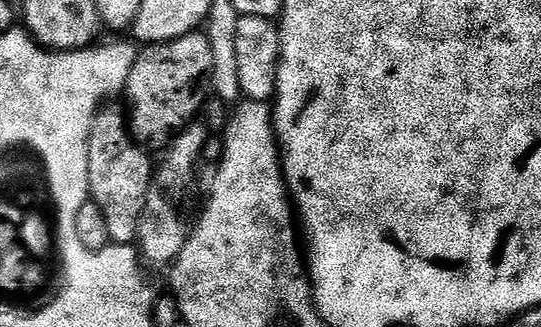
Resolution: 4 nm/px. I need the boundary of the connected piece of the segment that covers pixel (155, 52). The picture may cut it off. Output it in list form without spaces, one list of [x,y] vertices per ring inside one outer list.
[[[197,30],[182,38],[174,38],[165,44],[149,44],[137,55],[134,66],[130,70],[128,85],[124,87],[123,95],[128,96],[126,115],[128,131],[133,140],[141,146],[148,144],[164,144],[180,135],[189,124],[197,119],[202,105],[206,100],[206,85],[212,71],[212,51],[207,35]]]

